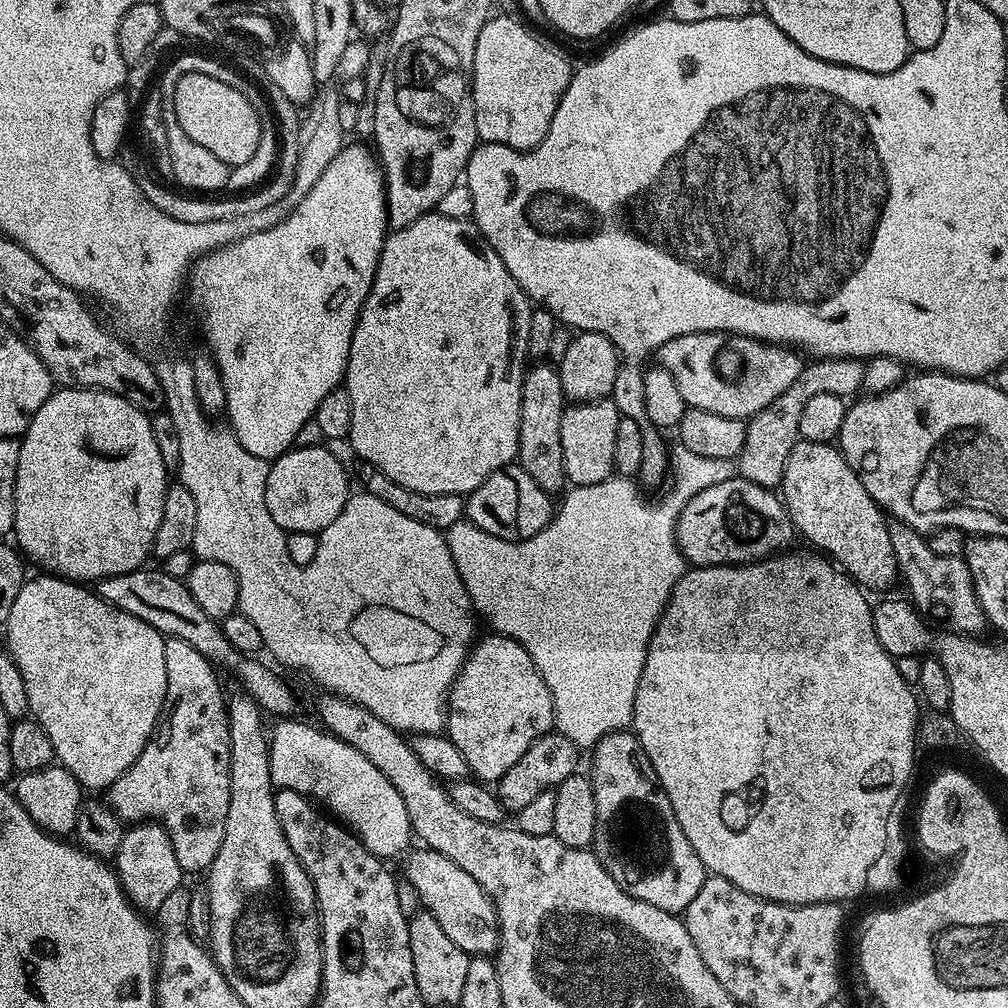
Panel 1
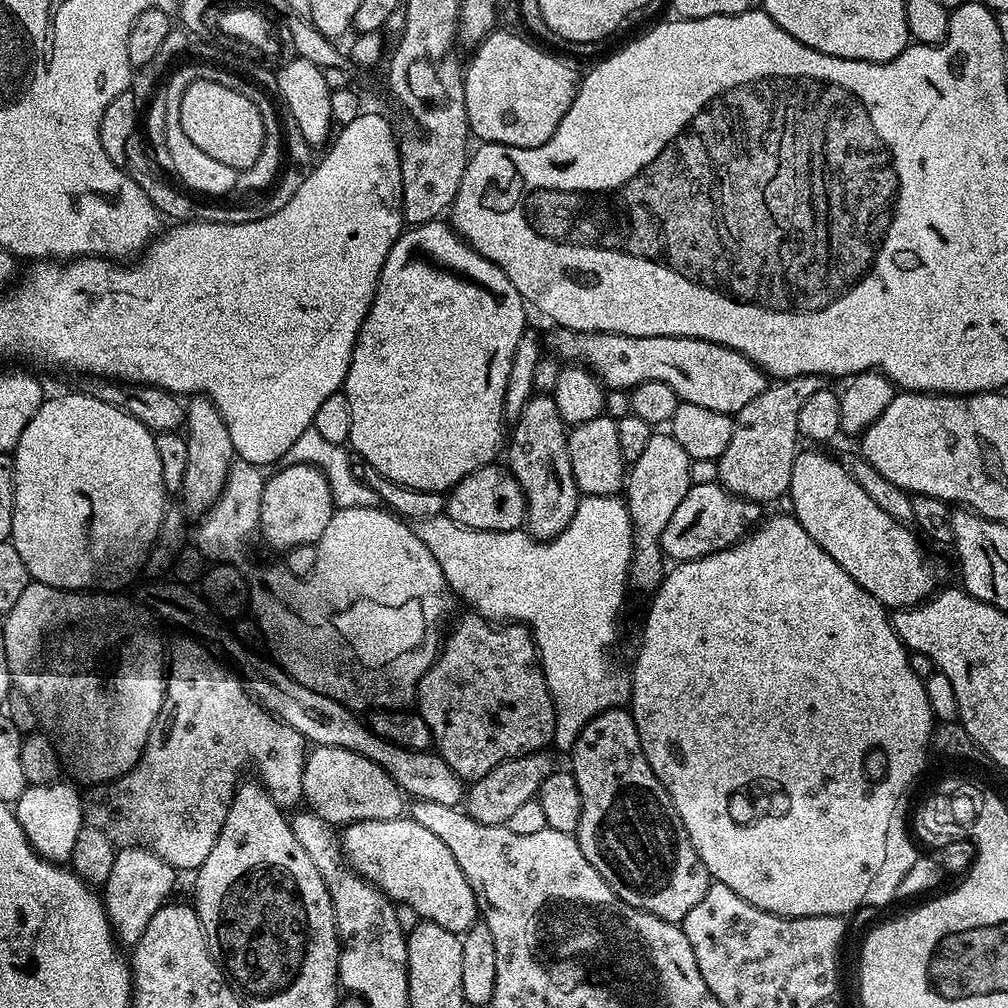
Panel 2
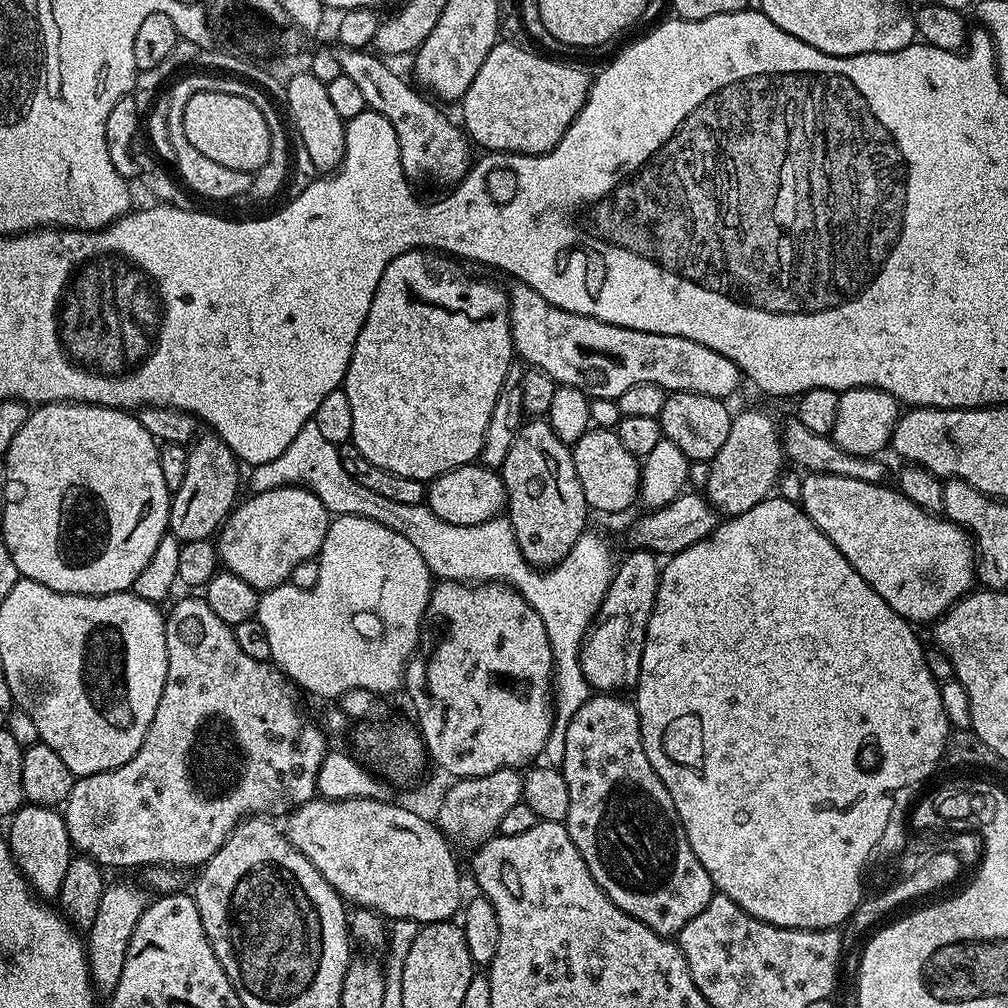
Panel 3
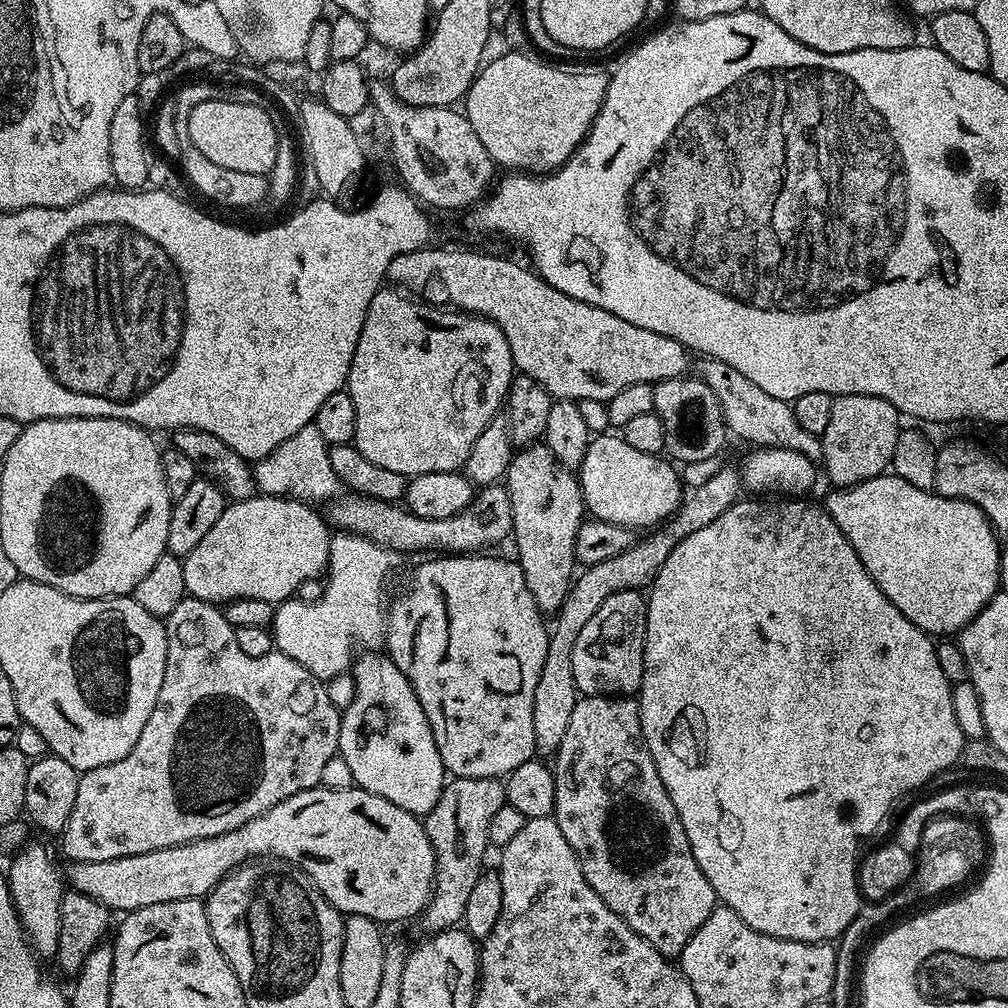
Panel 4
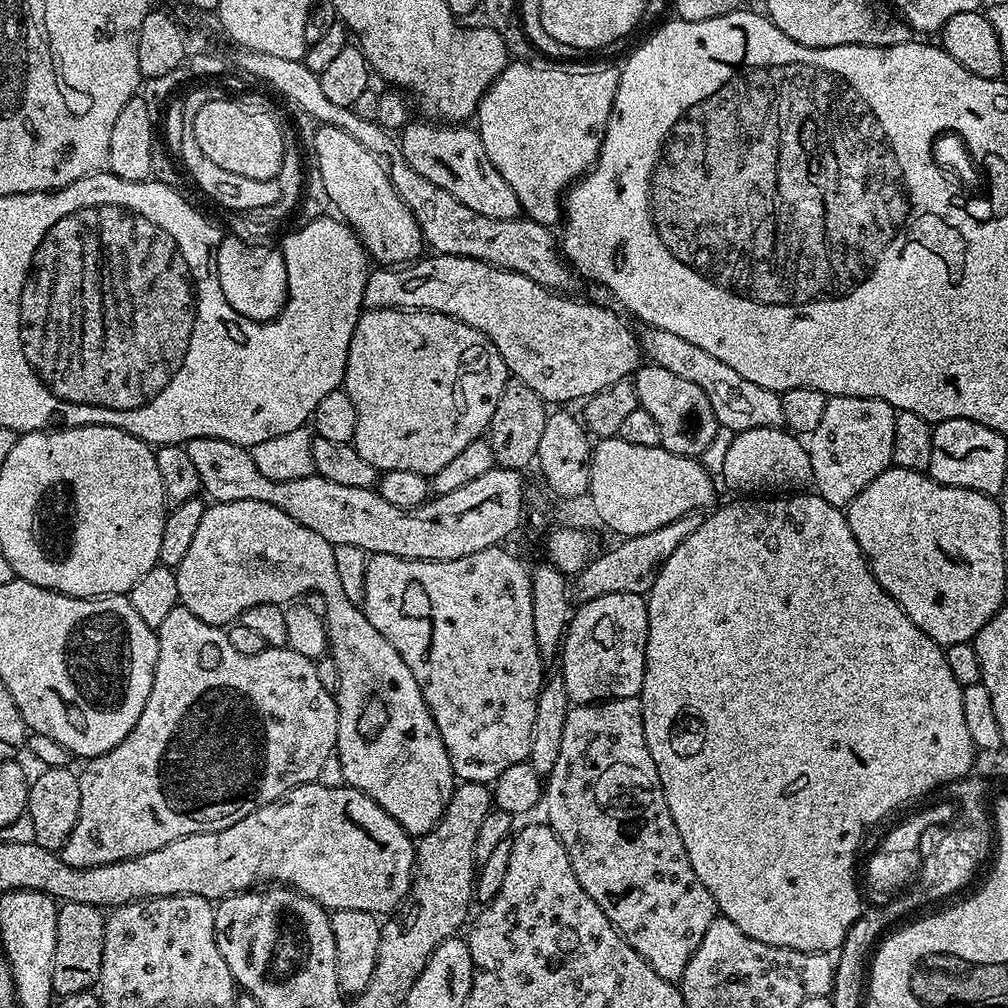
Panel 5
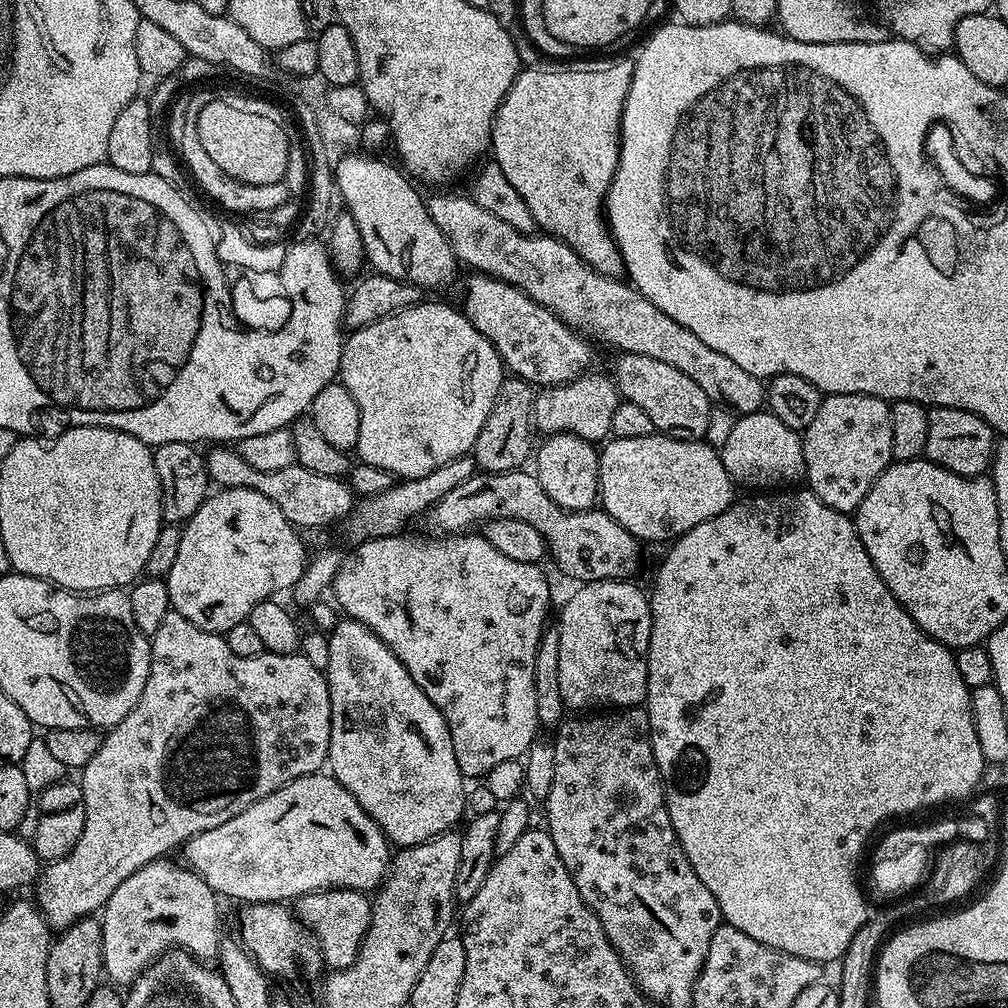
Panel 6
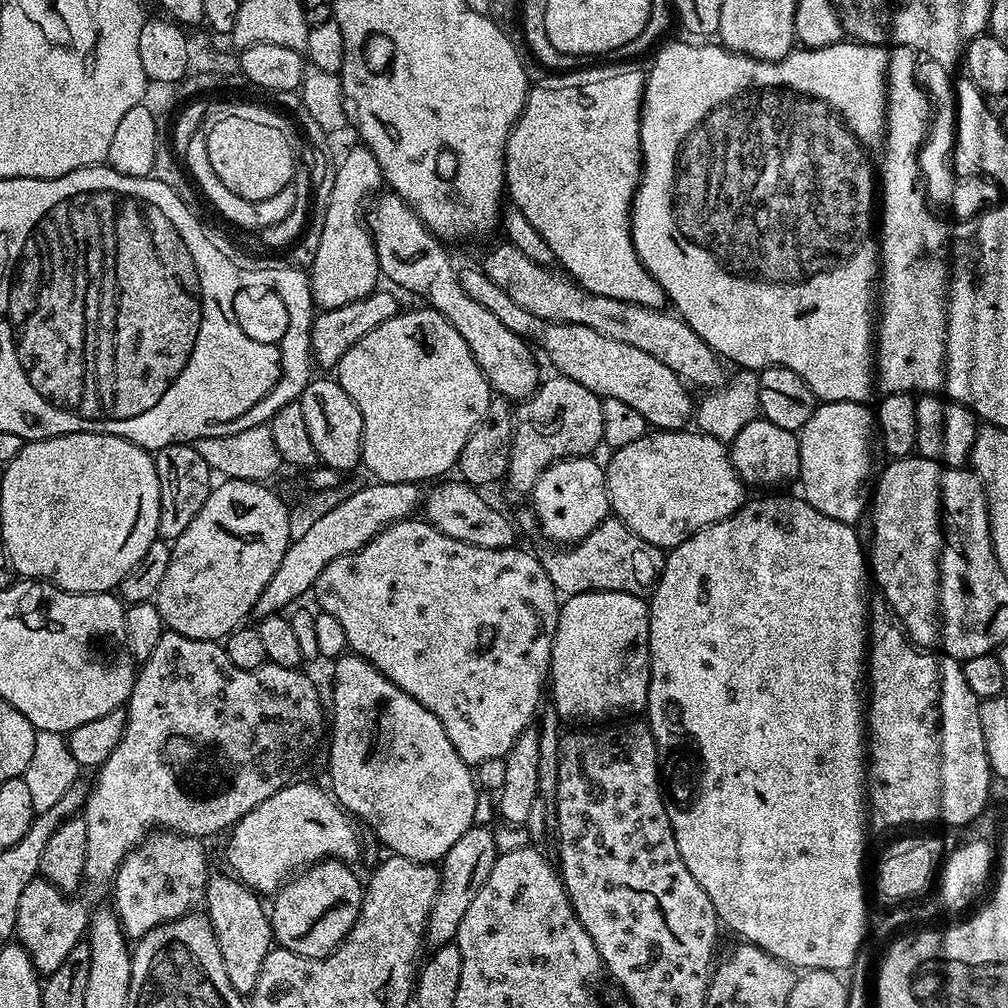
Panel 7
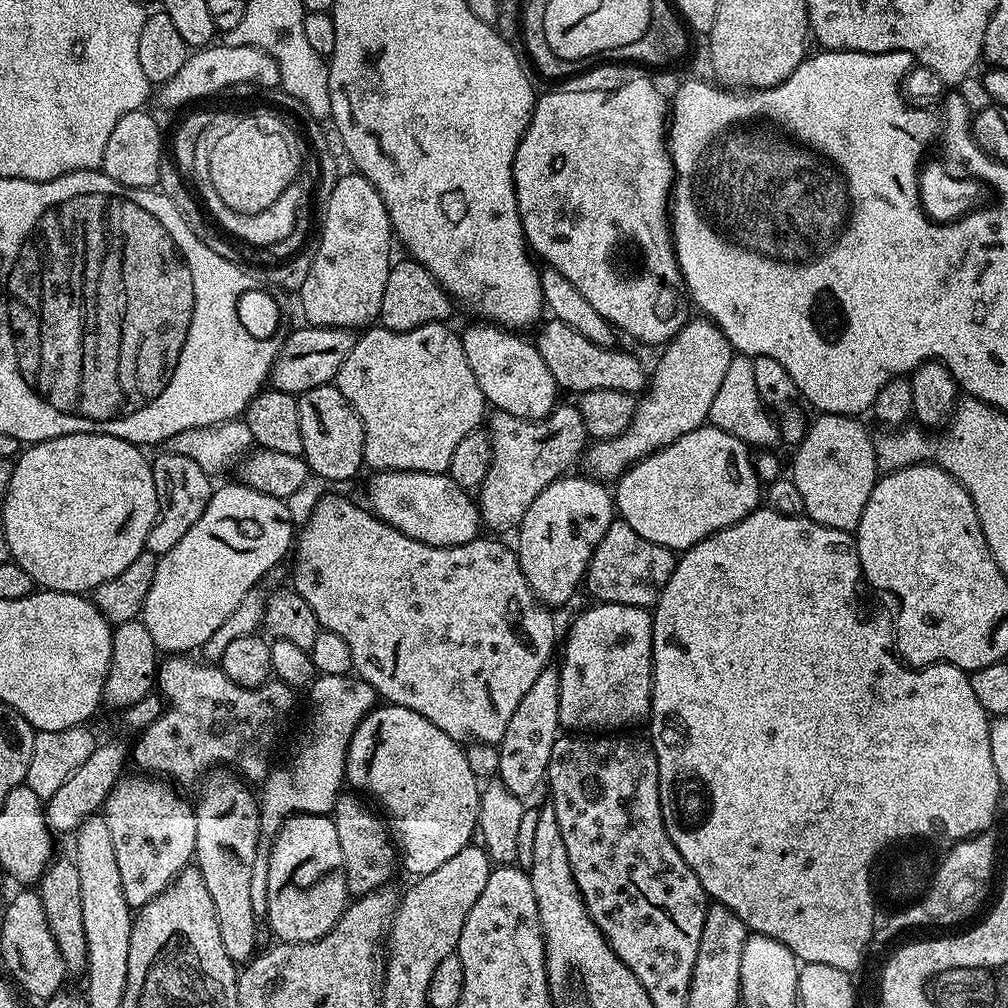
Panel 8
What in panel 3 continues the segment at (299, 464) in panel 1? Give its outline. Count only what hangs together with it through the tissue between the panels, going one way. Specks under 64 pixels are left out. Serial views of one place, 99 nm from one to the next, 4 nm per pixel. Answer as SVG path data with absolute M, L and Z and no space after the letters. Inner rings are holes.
M279 488L258 492L249 497L244 506L242 504L233 511L219 533L220 560L224 563L221 565L238 578L242 578L242 582L250 582L250 586L258 590L277 588L280 584L291 581L294 566L321 555L328 533L330 513L322 498L318 498L318 494L308 488Z

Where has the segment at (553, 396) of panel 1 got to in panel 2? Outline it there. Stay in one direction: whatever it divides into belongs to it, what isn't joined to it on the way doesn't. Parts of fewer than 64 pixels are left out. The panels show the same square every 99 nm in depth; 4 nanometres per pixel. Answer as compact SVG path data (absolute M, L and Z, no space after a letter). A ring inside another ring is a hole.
M533 394L524 404L522 414L515 420L510 428L510 439L506 444L506 467L512 472L519 482L527 508L526 531L528 535L535 536L538 540L552 540L558 534L562 534L574 518L574 510L578 510L578 502L581 491L574 482L574 470L570 466L570 454L568 453L569 429L564 419L558 414L556 403L551 395Z

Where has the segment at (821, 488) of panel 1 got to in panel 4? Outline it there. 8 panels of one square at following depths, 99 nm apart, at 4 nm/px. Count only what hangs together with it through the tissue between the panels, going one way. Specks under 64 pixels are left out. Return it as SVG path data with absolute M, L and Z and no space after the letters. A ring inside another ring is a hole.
M881 474L866 482L851 484L849 488L833 487L831 491L832 493L829 494L828 501L826 501L830 518L834 518L838 530L842 530L842 534L846 534L850 546L854 546L854 554L858 554L858 558L862 558L862 566L866 566L870 578L874 578L878 590L882 590L882 594L886 594L886 598L890 598L890 602L894 602L894 606L898 606L898 610L902 610L902 614L906 614L906 618L910 618L910 622L914 622L914 626L918 626L929 636L948 638L953 634L958 634L986 607L990 598L996 596L1001 587L1000 550L1002 544L1001 541L996 541L999 540L998 533L992 528L992 523L988 521L986 514L982 514L982 510L978 510L978 506L974 506L974 502L946 498L935 491L919 489L918 486L912 486L910 482L906 482L904 478L895 474Z

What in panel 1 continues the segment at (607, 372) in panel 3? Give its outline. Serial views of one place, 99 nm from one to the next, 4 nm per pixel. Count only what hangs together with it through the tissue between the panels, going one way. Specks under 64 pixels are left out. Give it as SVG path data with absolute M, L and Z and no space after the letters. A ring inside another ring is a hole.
M691 332L663 344L658 349L658 356L659 367L669 372L674 382L678 382L678 390L687 407L710 410L710 414L722 414L726 418L743 421L757 416L770 406L770 402L774 402L774 398L778 398L778 394L790 390L805 366L799 351L768 344L753 336L733 336L731 332Z

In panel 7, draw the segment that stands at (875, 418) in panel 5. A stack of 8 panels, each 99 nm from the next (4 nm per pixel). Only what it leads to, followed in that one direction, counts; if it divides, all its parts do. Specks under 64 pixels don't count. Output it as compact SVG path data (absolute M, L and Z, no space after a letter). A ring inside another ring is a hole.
M820 402L814 414L810 414L810 422L800 428L799 491L818 514L853 526L865 519L878 476L878 464L876 468L872 461L872 436L874 440L876 427L873 409L867 404Z

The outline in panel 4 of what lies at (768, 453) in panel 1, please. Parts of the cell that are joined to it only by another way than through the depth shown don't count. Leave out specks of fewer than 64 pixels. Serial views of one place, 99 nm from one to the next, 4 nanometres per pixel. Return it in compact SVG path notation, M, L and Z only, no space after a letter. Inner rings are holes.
M735 467L720 468L705 484L700 484L692 493L681 499L670 522L655 530L649 536L641 535L626 550L614 558L606 558L606 562L589 564L584 572L575 577L568 596L562 602L560 611L555 613L550 624L548 645L546 646L546 662L542 662L542 674L538 674L538 687L534 689L534 742L537 753L541 757L551 757L562 746L562 738L570 727L570 717L574 714L574 706L578 699L574 682L574 642L578 634L582 634L582 626L594 618L594 610L610 598L610 594L644 590L656 579L658 570L662 570L662 562L670 558L670 550L682 542L682 538L690 538L694 530L702 530L702 526L714 522L718 514L722 514L732 504L741 499L742 483L739 471Z

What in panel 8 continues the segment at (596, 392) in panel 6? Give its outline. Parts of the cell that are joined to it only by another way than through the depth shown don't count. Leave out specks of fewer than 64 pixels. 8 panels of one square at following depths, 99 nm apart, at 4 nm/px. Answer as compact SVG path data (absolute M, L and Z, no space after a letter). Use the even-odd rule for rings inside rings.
M561 403L541 420L523 420L509 412L493 411L486 428L492 438L492 461L486 478L478 489L480 519L489 533L504 534L519 529L534 498L569 471L576 459L583 457L590 437L579 407Z

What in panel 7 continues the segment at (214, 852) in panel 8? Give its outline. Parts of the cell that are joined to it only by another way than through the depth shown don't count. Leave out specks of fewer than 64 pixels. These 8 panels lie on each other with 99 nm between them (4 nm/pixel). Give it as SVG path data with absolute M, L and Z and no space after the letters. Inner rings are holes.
M231 874L225 876L209 875L208 885L204 891L203 907L210 926L214 930L214 938L218 938L218 950L222 950L222 962L226 962L226 974L230 974L230 986L241 994L251 994L254 986L258 982L258 974L262 970L262 962L266 962L266 954L274 947L274 937L272 935L272 921L269 913L260 905L261 897L252 889L248 888Z

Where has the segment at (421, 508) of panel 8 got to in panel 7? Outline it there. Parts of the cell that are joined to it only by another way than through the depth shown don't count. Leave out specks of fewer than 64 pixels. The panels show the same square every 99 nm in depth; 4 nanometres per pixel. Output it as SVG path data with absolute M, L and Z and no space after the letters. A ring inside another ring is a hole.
M452 478L444 484L432 497L422 504L422 516L429 524L450 538L458 538L458 542L466 542L483 548L510 548L517 543L518 528L512 524L491 504L479 496L477 489L471 484Z

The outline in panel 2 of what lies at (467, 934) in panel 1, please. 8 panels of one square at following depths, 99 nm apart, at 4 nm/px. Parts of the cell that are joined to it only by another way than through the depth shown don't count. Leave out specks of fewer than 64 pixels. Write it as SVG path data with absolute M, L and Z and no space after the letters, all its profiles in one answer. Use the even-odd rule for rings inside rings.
M410 818L359 820L343 829L342 851L348 867L356 875L371 882L396 904L412 906L421 921L429 920L457 934L467 932L477 923L476 895L474 890L470 890L470 882L466 882L466 874L462 874L462 866L454 862L454 854L450 854L450 850L442 843L442 838L430 834L426 826L418 826L418 822Z

